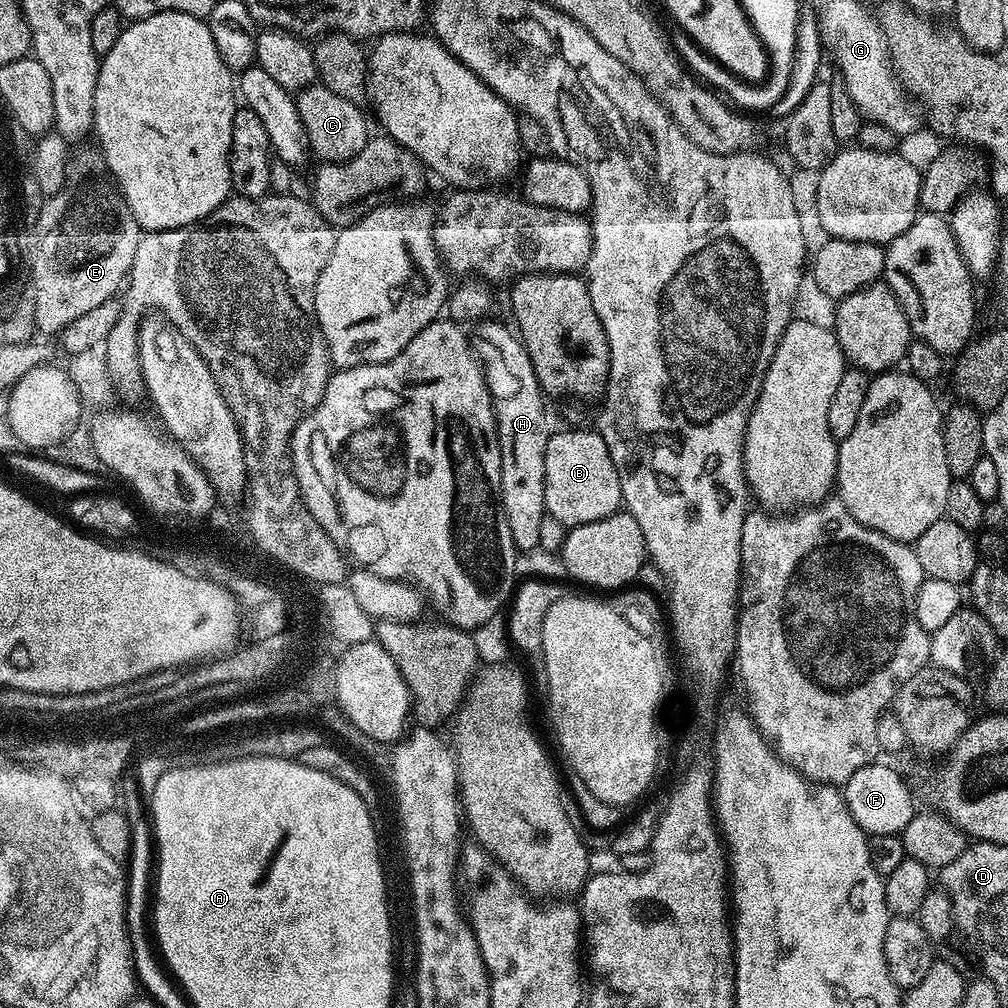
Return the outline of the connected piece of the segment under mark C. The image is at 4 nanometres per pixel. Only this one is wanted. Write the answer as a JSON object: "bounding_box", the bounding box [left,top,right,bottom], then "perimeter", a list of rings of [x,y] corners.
{"bounding_box":[295,82,368,161],"perimeter":[[[317,82],[301,88],[295,102],[298,114],[302,118],[309,149],[313,153],[317,152],[321,161],[348,160],[354,154],[358,154],[362,146],[368,144],[368,120],[360,113],[356,100],[347,100],[344,96],[334,94],[334,90],[330,90],[325,84]]]}

